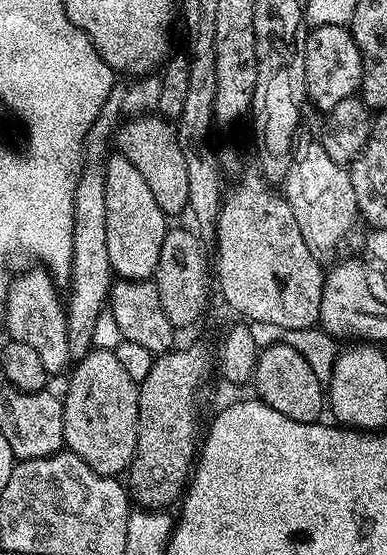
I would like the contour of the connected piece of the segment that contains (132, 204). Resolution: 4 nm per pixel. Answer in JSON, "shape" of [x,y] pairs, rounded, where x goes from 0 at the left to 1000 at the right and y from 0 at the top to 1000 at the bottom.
{"shape":[[[279,279],[269,299],[271,317],[271,436],[282,436],[282,472],[300,499],[351,508],[380,508],[401,495],[416,436],[437,409],[437,393],[406,371],[364,306],[333,292],[328,281]]]}

